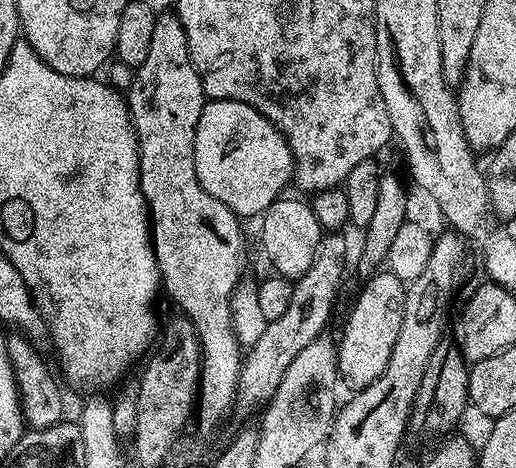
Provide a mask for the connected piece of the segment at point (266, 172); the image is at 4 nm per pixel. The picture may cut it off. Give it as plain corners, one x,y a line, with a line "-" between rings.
207,99
200,110
200,122
194,135
194,161
196,162
196,178
200,178
200,186
212,194
224,206
234,211
239,218
245,216
261,217
270,208
274,200
285,193
286,187
291,187
294,175
294,155
281,130
268,118
264,118
252,106
235,100

